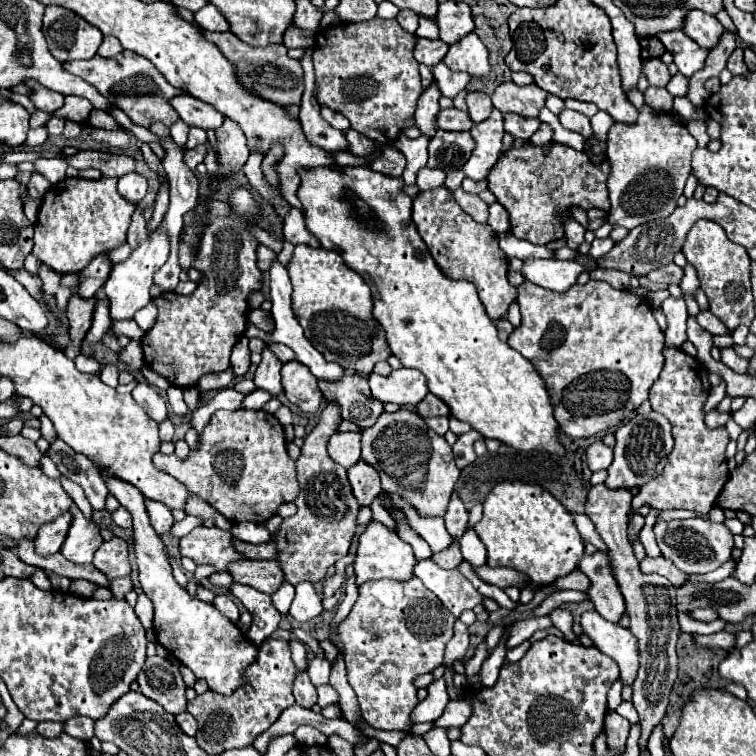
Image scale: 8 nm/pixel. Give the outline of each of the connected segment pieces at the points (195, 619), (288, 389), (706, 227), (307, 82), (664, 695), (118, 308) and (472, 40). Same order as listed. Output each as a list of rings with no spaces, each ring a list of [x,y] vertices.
[[[102,474],[102,478],[108,486],[108,492],[134,518],[134,542],[140,570],[140,586],[154,604],[154,632],[158,644],[162,644],[172,656],[176,656],[184,666],[188,666],[196,674],[196,678],[204,678],[210,690],[220,694],[232,694],[238,686],[242,686],[242,670],[250,662],[254,662],[258,646],[248,642],[248,638],[244,638],[238,626],[232,624],[228,618],[222,618],[222,614],[212,604],[192,598],[184,588],[178,586],[172,574],[172,566],[168,562],[166,546],[150,526],[140,490],[134,488],[130,482],[114,478],[112,474]]]
[[[298,360],[282,364],[282,384],[286,398],[300,410],[316,412],[320,408],[322,392],[318,382],[314,382],[310,370],[306,370],[306,366],[302,366]]]
[[[698,220],[686,236],[682,248],[688,264],[692,264],[700,278],[700,288],[708,296],[710,312],[724,320],[728,330],[740,324],[750,326],[754,320],[754,302],[750,290],[750,256],[740,244],[728,240],[722,226],[712,220]]]
[[[314,46],[304,48],[304,56],[298,60],[304,68],[304,94],[302,94],[302,110],[300,110],[300,124],[302,130],[312,146],[318,146],[326,152],[336,152],[346,148],[346,138],[342,138],[342,132],[332,128],[326,120],[320,116],[320,106],[314,100]]]
[[[604,484],[592,486],[584,504],[586,516],[594,522],[596,532],[604,540],[612,560],[612,574],[620,586],[620,592],[626,600],[626,612],[630,614],[630,632],[638,638],[640,646],[640,670],[634,680],[634,694],[632,702],[640,714],[640,748],[646,748],[650,730],[664,718],[668,708],[668,696],[672,684],[676,680],[676,640],[682,634],[678,624],[678,610],[676,610],[676,588],[658,574],[642,574],[638,568],[638,560],[632,552],[628,542],[628,512],[630,512],[632,494],[628,490],[610,490]]]
[[[154,230],[154,232],[150,232],[148,242],[138,246],[138,250],[134,250],[128,260],[112,266],[112,272],[104,284],[104,292],[110,300],[112,320],[130,320],[140,308],[144,308],[150,302],[150,298],[152,298],[150,286],[154,284],[152,278],[166,264],[168,252],[170,252],[170,244],[168,244],[166,234],[162,234],[162,230]]]
[[[474,32],[464,36],[462,40],[450,44],[442,62],[450,70],[466,72],[472,78],[482,78],[482,76],[488,76],[488,72],[490,72],[488,48],[482,44],[482,40]]]

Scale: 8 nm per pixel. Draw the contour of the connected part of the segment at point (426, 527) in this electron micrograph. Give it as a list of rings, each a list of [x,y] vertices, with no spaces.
[[[392,494],[392,504],[398,506],[406,518],[410,520],[410,526],[430,544],[432,552],[442,552],[452,544],[452,538],[444,526],[444,518],[418,518],[416,510],[412,506],[406,506],[398,496]]]

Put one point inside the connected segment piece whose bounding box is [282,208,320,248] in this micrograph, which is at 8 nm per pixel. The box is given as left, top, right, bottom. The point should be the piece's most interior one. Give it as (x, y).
(294, 231)

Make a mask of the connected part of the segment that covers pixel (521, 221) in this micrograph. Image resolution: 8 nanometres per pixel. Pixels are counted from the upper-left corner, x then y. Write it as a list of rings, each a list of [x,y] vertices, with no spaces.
[[[522,142],[520,146],[512,146],[502,152],[498,162],[492,166],[488,174],[488,190],[508,210],[512,226],[510,232],[516,238],[532,244],[546,244],[550,240],[564,238],[564,218],[572,216],[574,206],[584,210],[610,210],[606,186],[608,176],[610,162],[602,160],[600,164],[594,164],[584,150],[578,152],[558,142],[550,148]]]

